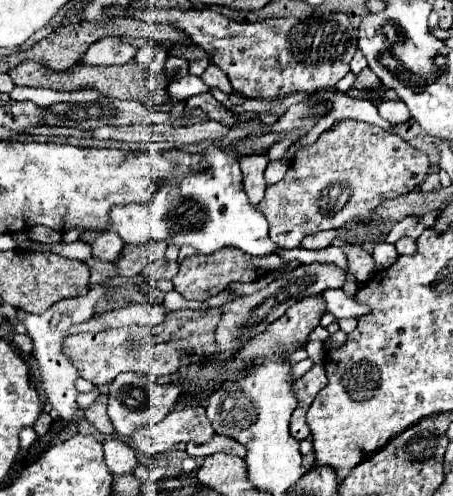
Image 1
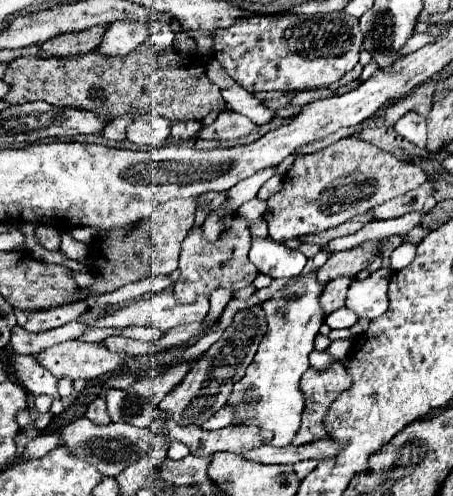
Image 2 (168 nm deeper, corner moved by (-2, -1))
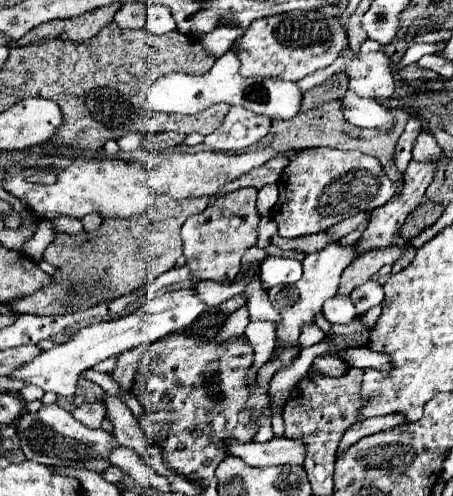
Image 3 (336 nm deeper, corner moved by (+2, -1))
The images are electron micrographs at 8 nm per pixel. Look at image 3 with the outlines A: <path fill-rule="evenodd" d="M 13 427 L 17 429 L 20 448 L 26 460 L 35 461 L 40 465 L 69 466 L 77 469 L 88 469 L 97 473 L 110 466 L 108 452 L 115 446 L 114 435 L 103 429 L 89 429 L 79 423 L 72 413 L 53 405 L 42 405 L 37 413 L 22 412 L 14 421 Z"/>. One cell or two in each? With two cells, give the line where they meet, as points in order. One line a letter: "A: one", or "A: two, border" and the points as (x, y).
A: one

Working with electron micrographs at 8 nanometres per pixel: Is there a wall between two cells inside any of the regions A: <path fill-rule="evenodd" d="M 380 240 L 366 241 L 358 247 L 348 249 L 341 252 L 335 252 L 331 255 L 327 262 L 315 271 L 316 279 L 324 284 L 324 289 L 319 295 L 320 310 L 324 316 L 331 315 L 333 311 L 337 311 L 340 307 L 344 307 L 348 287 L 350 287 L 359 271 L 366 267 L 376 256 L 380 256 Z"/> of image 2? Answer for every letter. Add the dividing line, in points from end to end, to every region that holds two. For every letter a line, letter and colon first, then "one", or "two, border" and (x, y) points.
A: two, border (353, 278), (338, 276), (324, 284)

